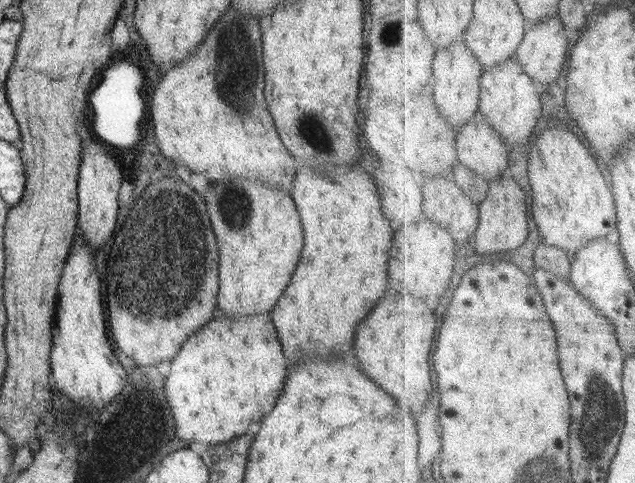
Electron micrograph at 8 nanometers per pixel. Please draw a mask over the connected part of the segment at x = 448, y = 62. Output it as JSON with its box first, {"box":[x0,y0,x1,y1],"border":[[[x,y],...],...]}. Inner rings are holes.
{"box":[435,39,485,132],"border":[[[463,39],[445,50],[439,50],[435,70],[437,70],[437,102],[441,102],[441,110],[449,114],[449,122],[457,126],[457,132],[461,132],[461,128],[469,124],[481,110],[479,108],[482,104],[481,82],[485,66],[479,62],[477,54],[467,46],[466,39]]]}

